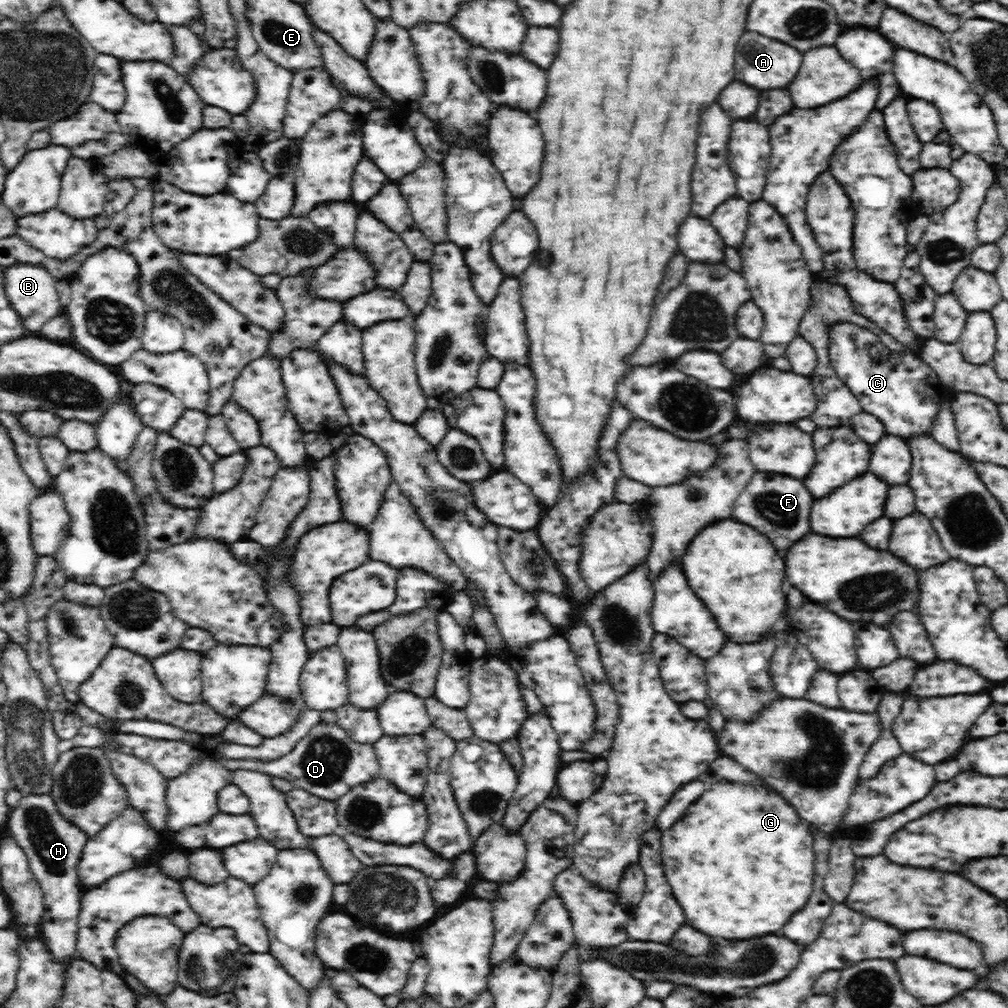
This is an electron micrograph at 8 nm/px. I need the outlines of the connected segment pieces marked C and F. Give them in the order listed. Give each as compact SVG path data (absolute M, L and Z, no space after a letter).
M836 323L828 327L829 359L838 377L860 401L864 412L870 413L884 425L888 435L904 440L910 434L931 434L934 416L940 412L940 402L949 402L954 390L942 388L938 376L917 353L892 354L880 342L878 335L854 323Z
M756 472L750 480L750 486L738 496L732 518L754 526L759 533L764 534L768 541L776 544L778 550L792 546L796 540L810 532L810 508L814 498L806 490L804 481L796 478L786 478L786 474L770 474L770 472Z

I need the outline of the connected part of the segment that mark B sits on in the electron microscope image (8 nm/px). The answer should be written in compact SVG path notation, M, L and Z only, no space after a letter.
M19 263L4 267L5 293L11 307L22 318L28 332L40 330L40 326L64 313L57 289L57 281L43 267Z

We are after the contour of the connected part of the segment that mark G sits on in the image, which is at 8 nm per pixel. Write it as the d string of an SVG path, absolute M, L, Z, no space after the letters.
M718 782L660 836L666 878L697 931L734 941L774 934L800 910L814 882L814 834L777 791Z

